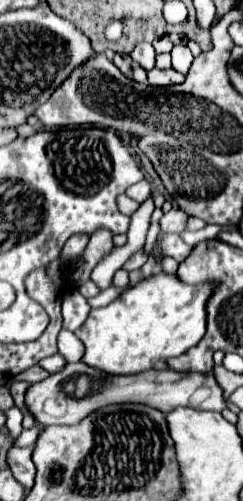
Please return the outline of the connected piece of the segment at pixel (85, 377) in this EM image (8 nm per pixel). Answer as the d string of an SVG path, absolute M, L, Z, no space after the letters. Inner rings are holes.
M67 363L47 379L33 383L25 393L25 407L35 417L37 425L75 425L95 409L109 403L147 403L163 413L175 407L193 407L205 411L223 411L223 389L213 371L209 373L183 373L183 371L151 371L137 373L135 377L107 377L83 363Z

